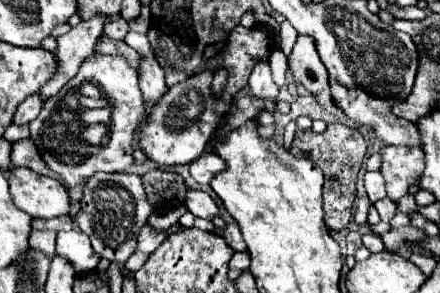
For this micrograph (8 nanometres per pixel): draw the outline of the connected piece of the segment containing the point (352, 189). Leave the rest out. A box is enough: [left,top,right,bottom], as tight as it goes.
[290,122,366,230]

